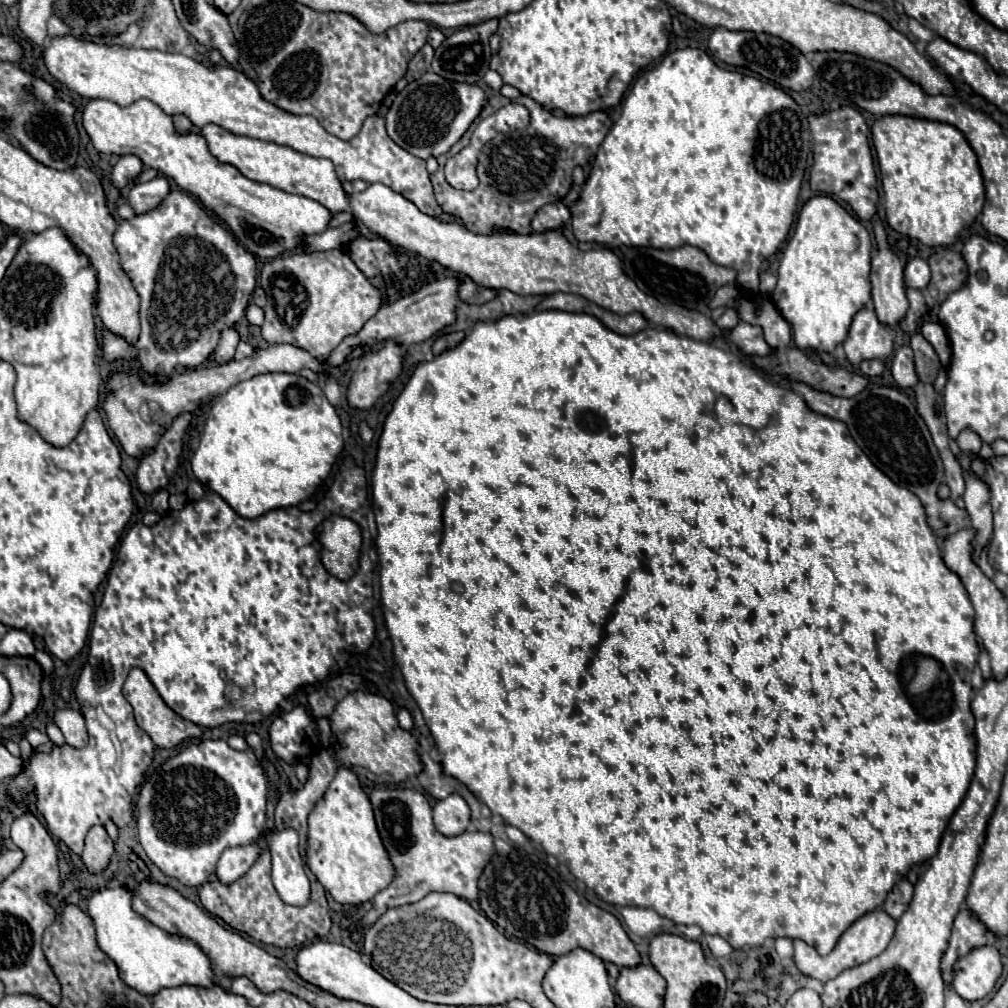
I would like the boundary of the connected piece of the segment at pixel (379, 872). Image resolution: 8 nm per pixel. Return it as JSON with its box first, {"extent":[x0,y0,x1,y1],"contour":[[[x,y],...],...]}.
{"extent":[306,767,394,905],"contour":[[[346,767],[336,771],[322,801],[308,817],[306,863],[326,891],[342,905],[366,903],[394,879],[394,867],[380,841],[370,799],[358,775]]]}

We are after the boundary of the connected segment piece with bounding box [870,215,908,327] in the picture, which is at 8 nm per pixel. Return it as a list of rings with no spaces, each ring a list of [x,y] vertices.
[[[874,215],[874,235],[878,241],[878,255],[872,259],[872,271],[870,271],[874,311],[878,321],[882,321],[888,327],[896,327],[908,311],[904,273],[902,273],[904,267],[896,257],[896,253],[890,251],[878,215]]]

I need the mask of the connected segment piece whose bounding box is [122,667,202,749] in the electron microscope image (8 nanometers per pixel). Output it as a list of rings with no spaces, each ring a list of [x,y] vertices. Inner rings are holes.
[[[132,669],[128,673],[128,679],[122,687],[122,693],[126,697],[126,701],[132,705],[134,709],[134,719],[138,723],[138,727],[154,741],[156,747],[162,747],[162,749],[172,749],[176,747],[178,743],[186,741],[186,739],[192,739],[192,737],[200,737],[202,735],[202,729],[198,725],[194,725],[192,721],[186,721],[182,719],[180,715],[176,715],[164,701],[162,697],[158,695],[158,691],[154,689],[154,685],[150,683],[150,679],[146,677],[146,673],[142,669]]]

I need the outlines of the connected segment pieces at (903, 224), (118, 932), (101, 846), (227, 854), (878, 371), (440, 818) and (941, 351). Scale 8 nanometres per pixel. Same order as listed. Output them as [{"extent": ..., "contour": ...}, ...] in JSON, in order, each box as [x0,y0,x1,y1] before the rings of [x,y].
[{"extent":[872,115,986,247],"contour":[[[882,115],[872,125],[888,225],[930,247],[952,245],[986,203],[978,157],[966,137],[948,123],[908,115]]]},{"extent":[88,887,214,995],"contour":[[[110,887],[96,891],[88,899],[88,915],[96,925],[98,947],[116,963],[120,979],[132,989],[144,995],[154,995],[164,987],[210,987],[214,983],[214,971],[202,949],[194,941],[180,935],[170,935],[152,925],[148,919],[134,913],[132,895],[126,887]]]},{"extent":[82,825,114,873],"contour":[[[94,825],[86,835],[86,845],[82,851],[82,859],[90,873],[102,871],[114,853],[114,843],[108,837],[102,825]]]},{"extent":[216,845,260,885],"contour":[[[244,845],[244,847],[226,849],[218,861],[216,877],[226,885],[234,883],[238,877],[242,877],[252,867],[252,863],[256,861],[258,855],[260,855],[258,845]]]},{"extent":[860,359,884,377],"contour":[[[874,359],[874,361],[862,361],[862,363],[860,363],[860,369],[862,369],[862,373],[864,373],[866,377],[876,377],[876,375],[882,375],[884,363],[878,361],[878,359]]]},{"extent":[434,795,470,837],"contour":[[[450,795],[436,803],[434,825],[446,837],[456,837],[464,833],[470,825],[470,807],[460,795]]]},{"extent":[922,323,952,367],"contour":[[[924,323],[922,335],[930,341],[930,345],[934,347],[934,351],[938,353],[940,363],[942,363],[944,367],[948,367],[952,353],[950,353],[950,341],[948,341],[948,337],[946,337],[944,327],[942,327],[940,323]]]}]

